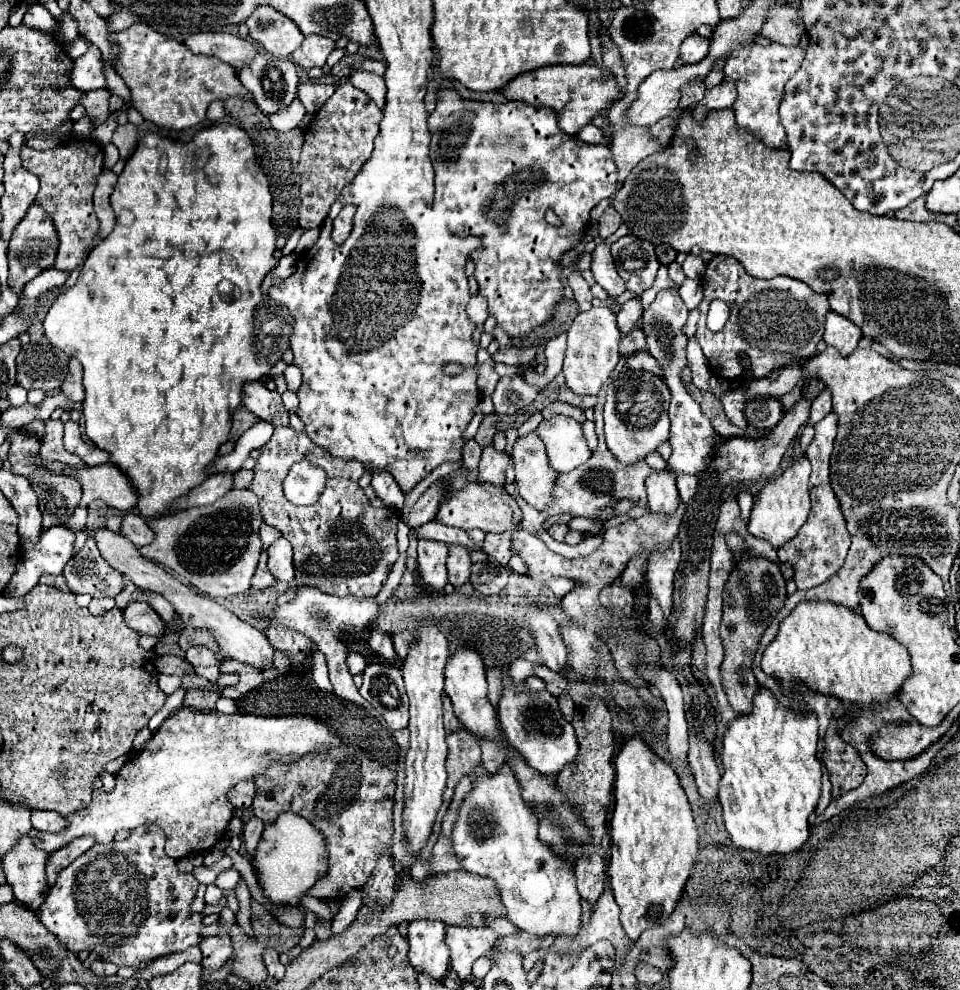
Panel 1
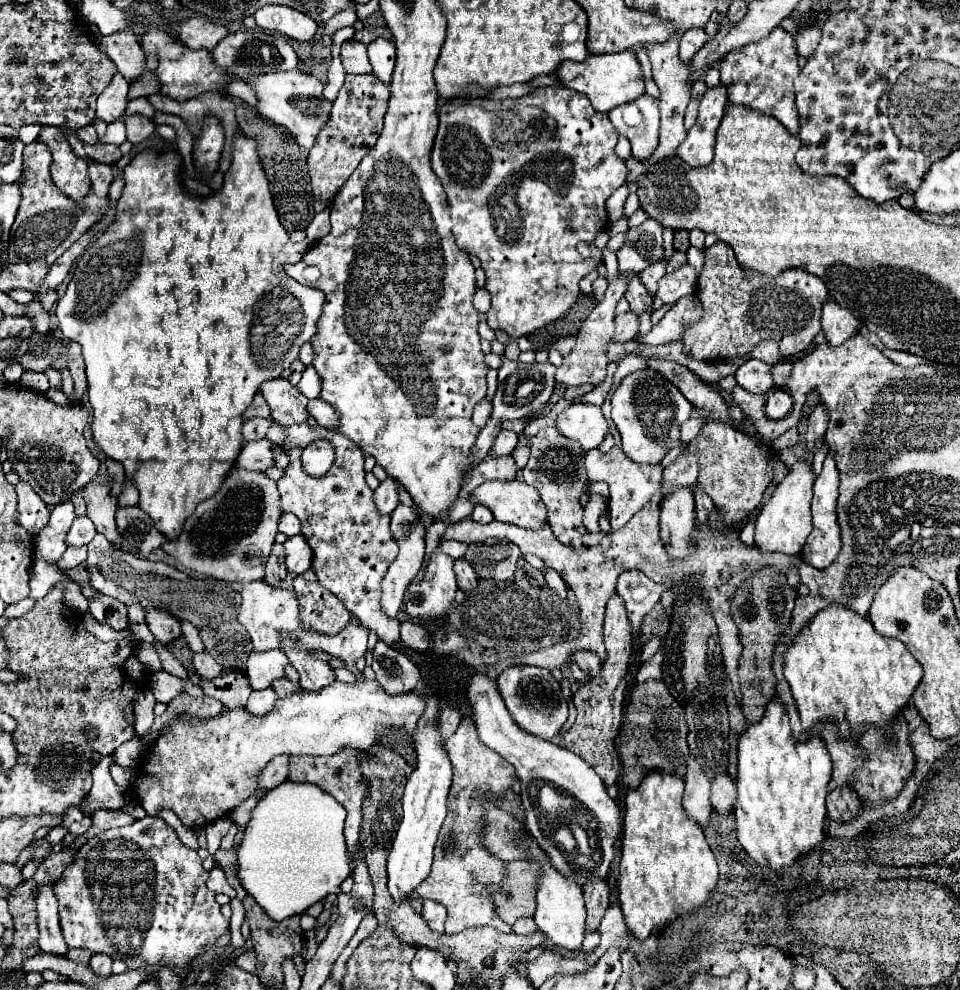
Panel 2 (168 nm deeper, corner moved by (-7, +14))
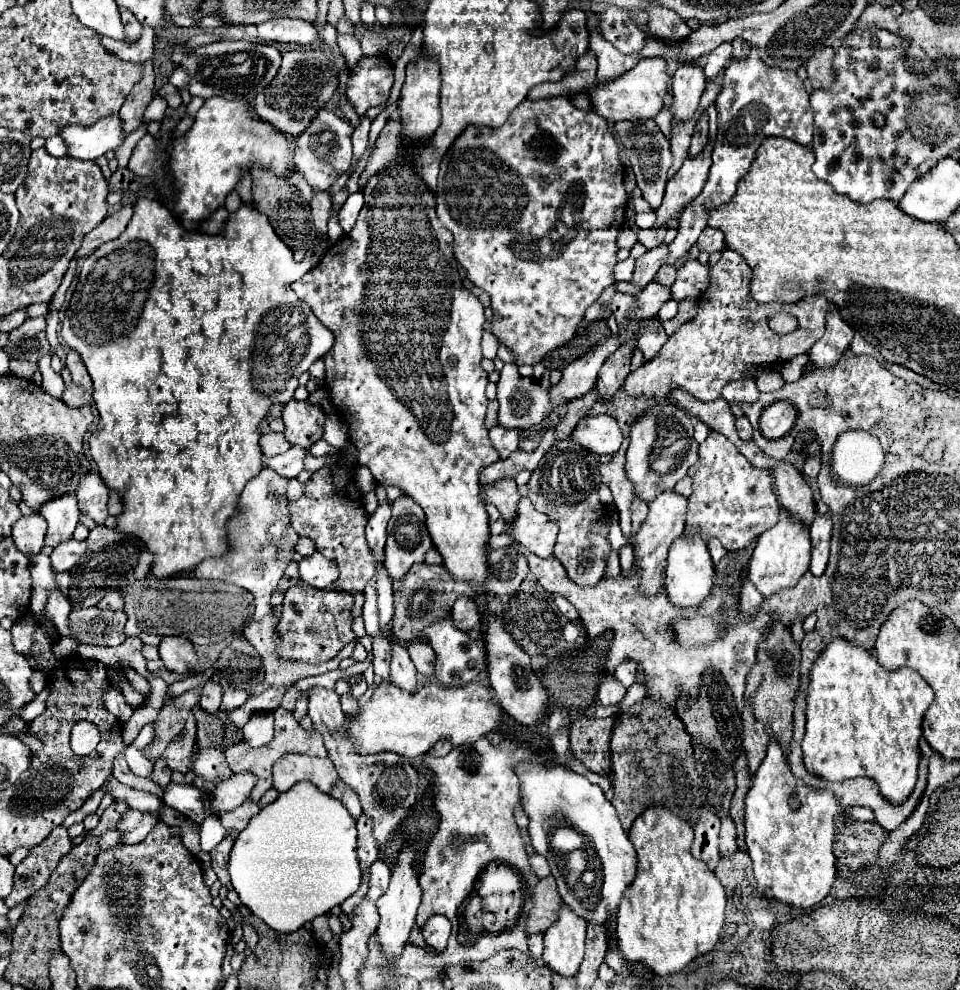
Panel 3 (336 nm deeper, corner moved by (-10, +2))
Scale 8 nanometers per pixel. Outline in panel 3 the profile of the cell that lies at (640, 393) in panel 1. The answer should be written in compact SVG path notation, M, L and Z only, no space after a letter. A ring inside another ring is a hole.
M653 398L653 404L639 416L629 430L629 448L625 454L625 470L641 500L651 502L657 494L671 490L685 478L689 466L697 460L697 442L693 440L693 420L669 398Z

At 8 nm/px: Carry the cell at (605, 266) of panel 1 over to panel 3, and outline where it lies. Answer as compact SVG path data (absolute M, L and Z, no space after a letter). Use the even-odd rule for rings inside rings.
M649 318L639 332L641 332L639 334L641 338L637 340L637 346L641 348L645 360L651 360L661 350L661 346L667 342L667 334L665 334L659 318Z

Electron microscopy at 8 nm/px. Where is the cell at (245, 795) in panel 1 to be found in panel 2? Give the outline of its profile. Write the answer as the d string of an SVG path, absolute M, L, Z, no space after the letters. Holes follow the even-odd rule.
M280 754L262 770L262 774L258 776L258 786L272 790L288 778L288 772L290 772L290 756Z

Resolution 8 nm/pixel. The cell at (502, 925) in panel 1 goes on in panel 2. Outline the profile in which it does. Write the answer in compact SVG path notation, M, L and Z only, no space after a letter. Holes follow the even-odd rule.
M520 918L520 920L512 926L512 930L514 930L516 934L532 934L532 932L538 930L538 926L536 926L536 922L534 922L532 918Z

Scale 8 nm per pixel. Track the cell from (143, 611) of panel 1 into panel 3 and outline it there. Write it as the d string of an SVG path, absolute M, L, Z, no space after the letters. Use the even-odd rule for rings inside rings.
M163 636L159 644L159 654L165 668L171 672L183 674L199 666L193 644L181 636Z

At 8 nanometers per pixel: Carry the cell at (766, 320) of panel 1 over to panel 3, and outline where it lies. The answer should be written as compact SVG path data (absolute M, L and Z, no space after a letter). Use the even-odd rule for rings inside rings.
M723 250L721 260L709 266L709 280L697 316L679 326L653 360L627 376L625 390L631 396L665 398L673 388L683 388L695 398L709 402L721 396L727 382L743 378L749 366L781 364L799 354L807 354L825 332L829 302L821 294L807 296L795 304L759 304L749 296L749 280L743 280L743 258L733 250ZM777 312L795 316L799 322L797 330L791 334L773 332L769 318Z

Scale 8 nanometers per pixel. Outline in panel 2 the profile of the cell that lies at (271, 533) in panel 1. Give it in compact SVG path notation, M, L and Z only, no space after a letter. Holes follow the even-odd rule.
M282 514L278 528L280 528L280 532L286 534L286 536L302 534L302 526L300 526L300 522L298 522L298 518L296 518L294 514Z

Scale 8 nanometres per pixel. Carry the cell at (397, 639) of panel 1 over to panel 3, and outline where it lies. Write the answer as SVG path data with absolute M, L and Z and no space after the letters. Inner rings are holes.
M409 642L407 644L407 652L417 668L419 674L423 676L431 676L433 674L433 662L435 662L435 654L433 648L429 646L429 642Z

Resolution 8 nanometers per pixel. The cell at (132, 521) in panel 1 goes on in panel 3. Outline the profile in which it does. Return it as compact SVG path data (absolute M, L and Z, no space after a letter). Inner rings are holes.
M95 526L87 536L87 544L87 554L81 556L79 564L71 570L73 582L69 586L69 594L73 594L73 598L79 598L83 606L95 606L107 590L119 588L119 582L141 580L151 572L153 554L147 550L145 542L139 536L121 534L119 530L107 526Z

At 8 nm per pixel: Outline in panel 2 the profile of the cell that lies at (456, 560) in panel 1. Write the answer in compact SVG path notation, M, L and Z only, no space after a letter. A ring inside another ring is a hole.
M456 560L454 562L454 572L456 572L456 580L458 580L458 588L464 590L466 594L476 590L478 586L478 576L472 570L472 566L466 560Z

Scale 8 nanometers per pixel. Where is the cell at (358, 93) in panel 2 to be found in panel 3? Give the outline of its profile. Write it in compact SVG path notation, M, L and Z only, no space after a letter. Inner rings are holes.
M363 114L363 116L359 118L359 124L355 126L353 136L351 136L351 144L353 144L353 162L351 162L351 170L349 170L347 174L351 174L351 172L359 166L363 154L365 154L367 148L369 148L369 128L371 128L371 118L369 118L367 114Z

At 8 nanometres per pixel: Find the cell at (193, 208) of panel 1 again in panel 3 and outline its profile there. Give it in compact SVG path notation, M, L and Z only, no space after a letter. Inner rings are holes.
M139 198L133 202L133 218L119 238L103 244L93 254L83 258L79 282L61 324L61 336L71 350L79 352L93 380L93 400L101 420L91 432L89 450L105 484L117 490L123 498L123 512L119 516L117 530L131 532L147 544L147 548L155 554L155 562L151 566L155 576L177 576L179 572L191 572L201 560L221 556L227 550L225 522L233 514L237 498L249 478L263 470L257 424L261 418L265 418L271 404L289 402L293 398L293 390L297 388L299 376L331 350L335 340L331 330L325 328L309 306L305 306L291 290L291 284L315 268L317 262L319 260L315 254L303 258L303 262L295 262L291 248L285 246L275 234L273 226L269 226L269 218L249 202L241 202L239 210L229 216L223 230L211 236L197 230L185 230L163 202L149 198Z

